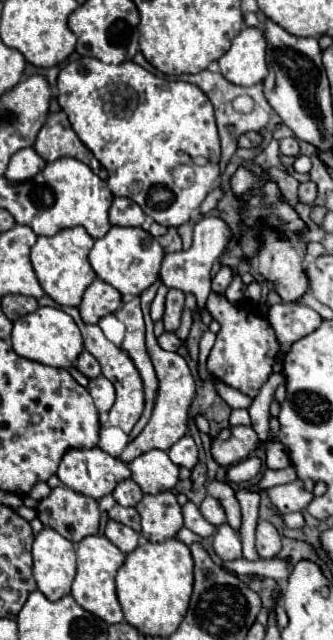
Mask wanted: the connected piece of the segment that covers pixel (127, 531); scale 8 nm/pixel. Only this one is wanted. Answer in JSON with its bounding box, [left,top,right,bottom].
[106,520,138,554]

